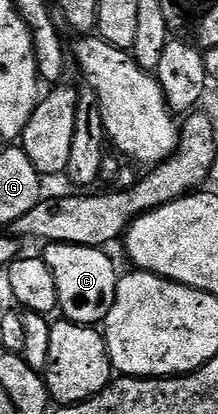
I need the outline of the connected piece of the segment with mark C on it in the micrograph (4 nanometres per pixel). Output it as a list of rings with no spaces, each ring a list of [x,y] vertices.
[[[47,244],[44,249],[44,252],[41,252],[41,259],[49,266],[49,270],[53,270],[53,282],[57,282],[58,311],[62,319],[72,320],[74,324],[102,325],[107,319],[109,310],[113,310],[120,278],[120,273],[115,272],[114,262],[106,256],[108,253],[102,248],[90,248],[76,244]]]

